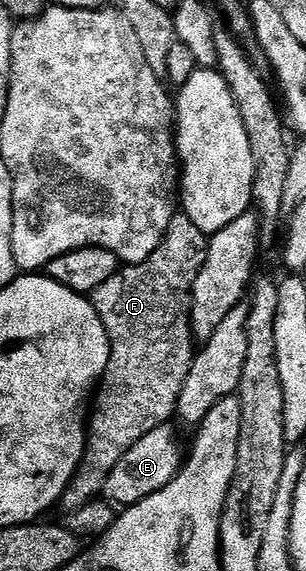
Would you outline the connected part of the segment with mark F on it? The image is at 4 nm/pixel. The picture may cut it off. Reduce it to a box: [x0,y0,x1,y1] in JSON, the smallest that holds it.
[61,211,209,510]

